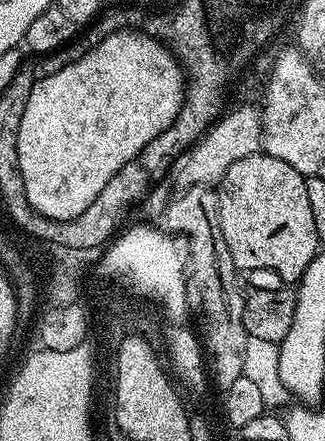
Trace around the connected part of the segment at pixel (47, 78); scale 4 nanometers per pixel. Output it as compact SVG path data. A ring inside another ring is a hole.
M139 29L114 33L98 46L88 47L58 73L40 75L30 89L22 125L18 125L18 169L29 207L46 219L62 223L85 212L122 165L137 162L142 149L162 129L170 129L184 104L185 90L186 71L181 60L164 43Z

